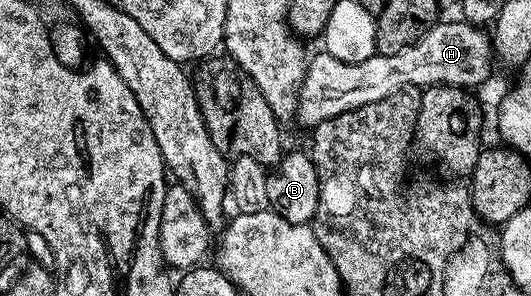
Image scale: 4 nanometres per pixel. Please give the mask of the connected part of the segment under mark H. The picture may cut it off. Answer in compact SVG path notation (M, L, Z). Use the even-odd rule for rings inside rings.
M437 21L422 37L418 37L418 41L414 41L414 45L406 45L406 49L398 49L398 53L393 55L371 55L361 63L338 61L338 57L330 57L326 53L319 53L313 59L311 56L304 68L300 90L296 93L295 122L311 129L330 117L338 117L338 113L382 101L405 89L441 85L476 89L472 87L486 82L494 68L492 40L489 32L477 24L459 22Z

